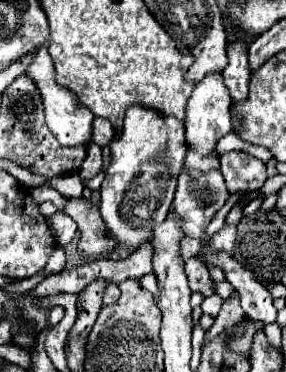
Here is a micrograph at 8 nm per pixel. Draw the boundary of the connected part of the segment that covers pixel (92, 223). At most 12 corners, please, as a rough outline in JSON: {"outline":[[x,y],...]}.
{"outline":[[70,198],[64,212],[80,228],[78,254],[106,256],[118,246],[98,208]]}

